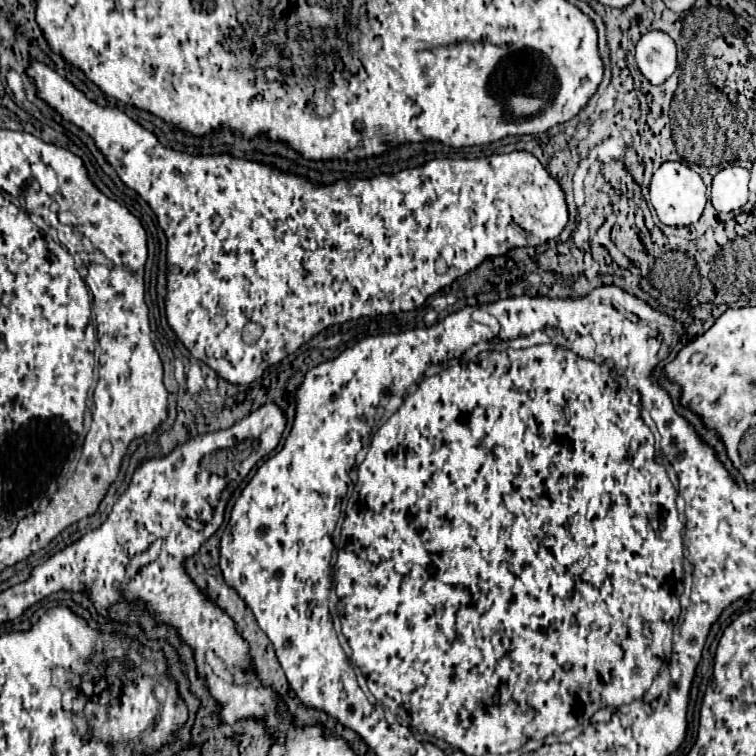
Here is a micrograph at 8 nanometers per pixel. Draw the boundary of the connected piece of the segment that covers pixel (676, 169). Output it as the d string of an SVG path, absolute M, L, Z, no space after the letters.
M665 162L653 174L651 180L651 204L659 220L667 226L691 226L695 224L705 208L705 184L697 172L693 172L683 162Z

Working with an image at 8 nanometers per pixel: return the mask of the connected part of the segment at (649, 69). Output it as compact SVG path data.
M659 30L647 32L637 42L637 66L651 84L663 84L677 68L675 42Z

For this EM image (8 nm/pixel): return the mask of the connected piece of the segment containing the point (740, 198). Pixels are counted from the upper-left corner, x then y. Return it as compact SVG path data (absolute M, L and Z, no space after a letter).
M729 166L713 178L711 202L719 212L731 212L747 204L749 200L749 170L741 166Z

